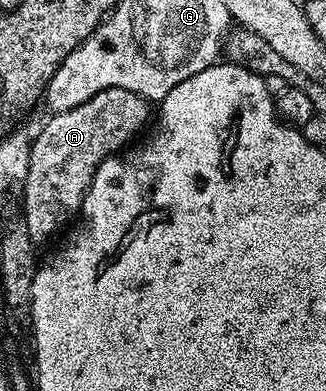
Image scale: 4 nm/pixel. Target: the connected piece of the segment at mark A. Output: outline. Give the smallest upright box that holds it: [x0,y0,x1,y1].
[22,88,148,244]

